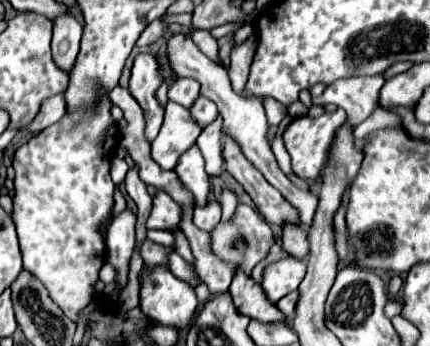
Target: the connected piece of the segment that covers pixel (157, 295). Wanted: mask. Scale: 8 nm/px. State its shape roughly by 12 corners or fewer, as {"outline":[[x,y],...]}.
{"outline":[[161,266],[143,276],[139,306],[153,322],[183,330],[197,298]]}

